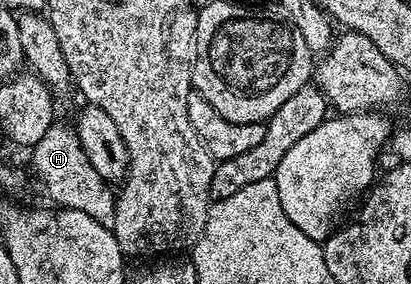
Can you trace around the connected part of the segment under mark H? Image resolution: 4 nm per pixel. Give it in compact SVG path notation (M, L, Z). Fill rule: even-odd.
M61 123L48 127L44 139L29 150L30 165L42 184L42 189L51 197L55 206L63 209L84 211L84 215L92 215L92 219L103 223L114 220L114 203L116 193L113 188L88 163L88 155L84 155L84 147L80 147L80 139L74 134L73 128Z

